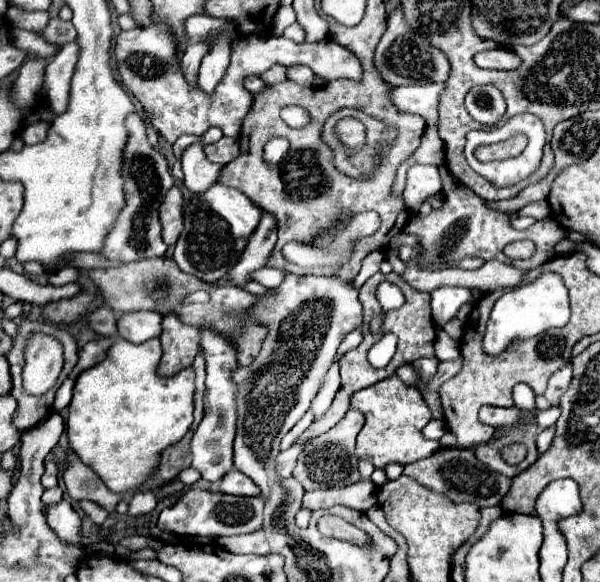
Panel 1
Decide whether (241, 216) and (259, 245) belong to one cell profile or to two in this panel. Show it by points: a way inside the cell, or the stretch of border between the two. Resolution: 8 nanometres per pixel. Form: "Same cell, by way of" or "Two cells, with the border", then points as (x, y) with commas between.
Two cells, with the border (238, 263), (240, 256), (243, 255), (243, 251), (247, 248), (249, 239), (253, 236), (256, 228), (259, 228), (261, 219), (263, 219), (263, 211)

